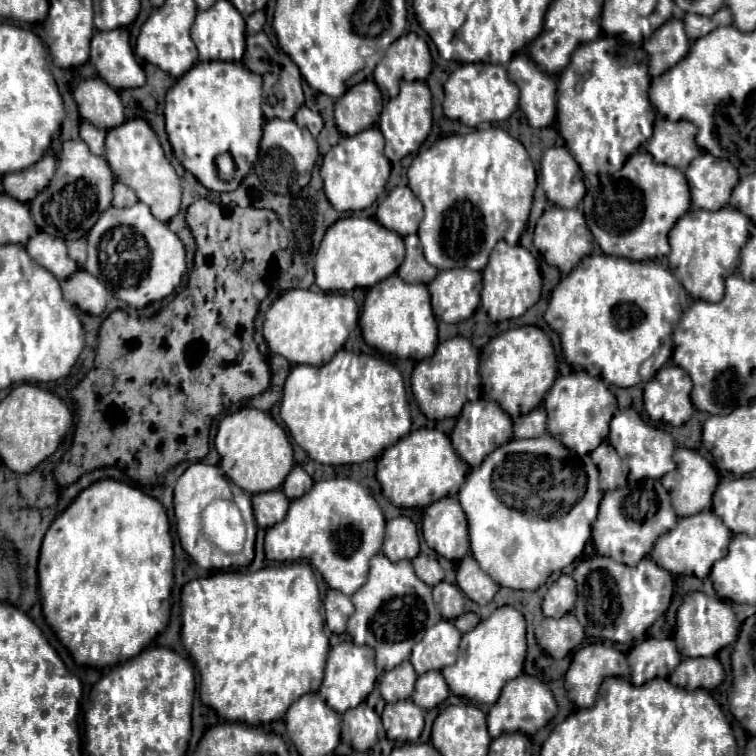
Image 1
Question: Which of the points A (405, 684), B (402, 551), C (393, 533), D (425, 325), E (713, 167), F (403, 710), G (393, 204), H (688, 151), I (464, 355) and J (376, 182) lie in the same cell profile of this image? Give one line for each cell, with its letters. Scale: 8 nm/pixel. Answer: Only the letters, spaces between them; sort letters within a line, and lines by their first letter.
A
B C
D
E
F
G
H
I
J

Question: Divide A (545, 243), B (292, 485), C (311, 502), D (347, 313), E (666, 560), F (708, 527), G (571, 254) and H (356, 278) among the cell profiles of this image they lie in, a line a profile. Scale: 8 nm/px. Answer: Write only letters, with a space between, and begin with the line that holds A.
A G
B
C
D
E F
H

